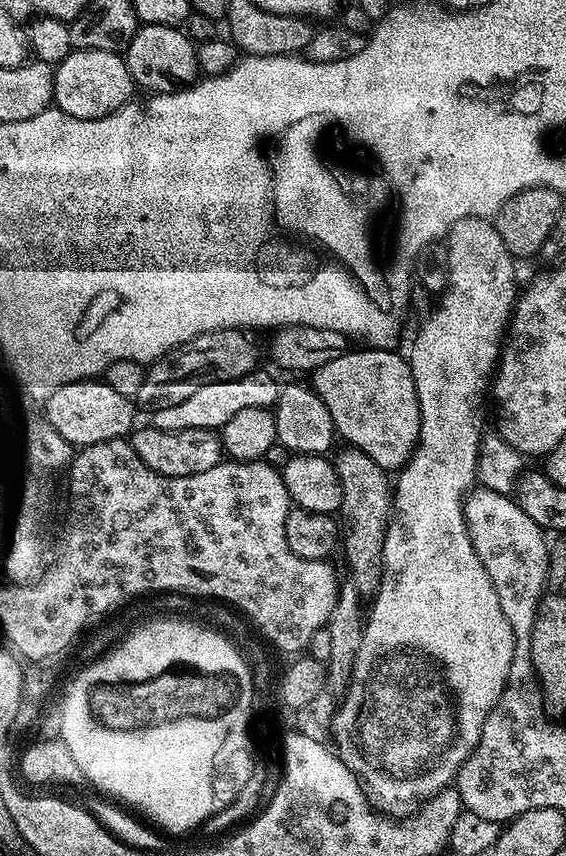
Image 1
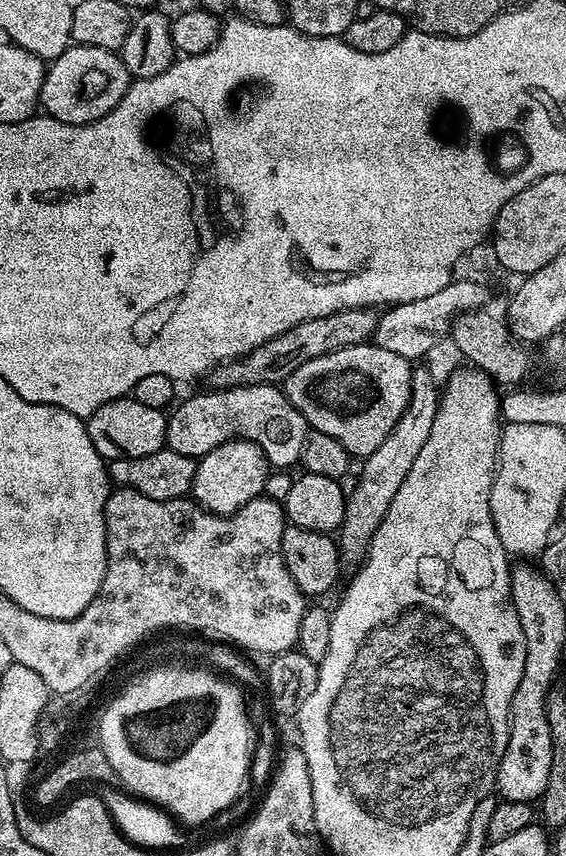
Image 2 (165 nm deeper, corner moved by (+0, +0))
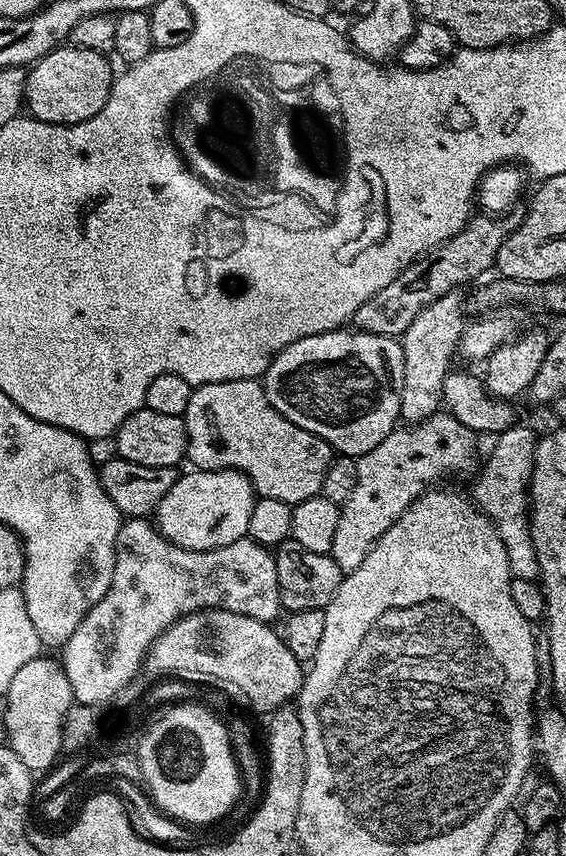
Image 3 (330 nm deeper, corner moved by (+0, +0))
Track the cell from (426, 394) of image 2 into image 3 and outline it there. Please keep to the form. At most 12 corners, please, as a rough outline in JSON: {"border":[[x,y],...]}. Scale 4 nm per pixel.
{"border":[[459,291],[404,335],[400,420],[441,411],[466,317]]}

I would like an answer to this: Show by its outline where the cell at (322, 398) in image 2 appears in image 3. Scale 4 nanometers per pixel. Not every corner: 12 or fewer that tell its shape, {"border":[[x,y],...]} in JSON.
{"border":[[355,330],[286,346],[270,406],[339,455],[400,420],[399,339]]}

